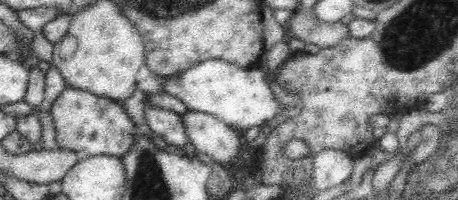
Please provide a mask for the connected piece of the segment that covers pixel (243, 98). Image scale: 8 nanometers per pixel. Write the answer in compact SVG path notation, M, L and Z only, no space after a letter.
M208 59L183 73L159 79L164 93L183 102L187 109L213 115L239 132L270 122L283 109L265 81L265 73L256 65L240 68L222 59Z

